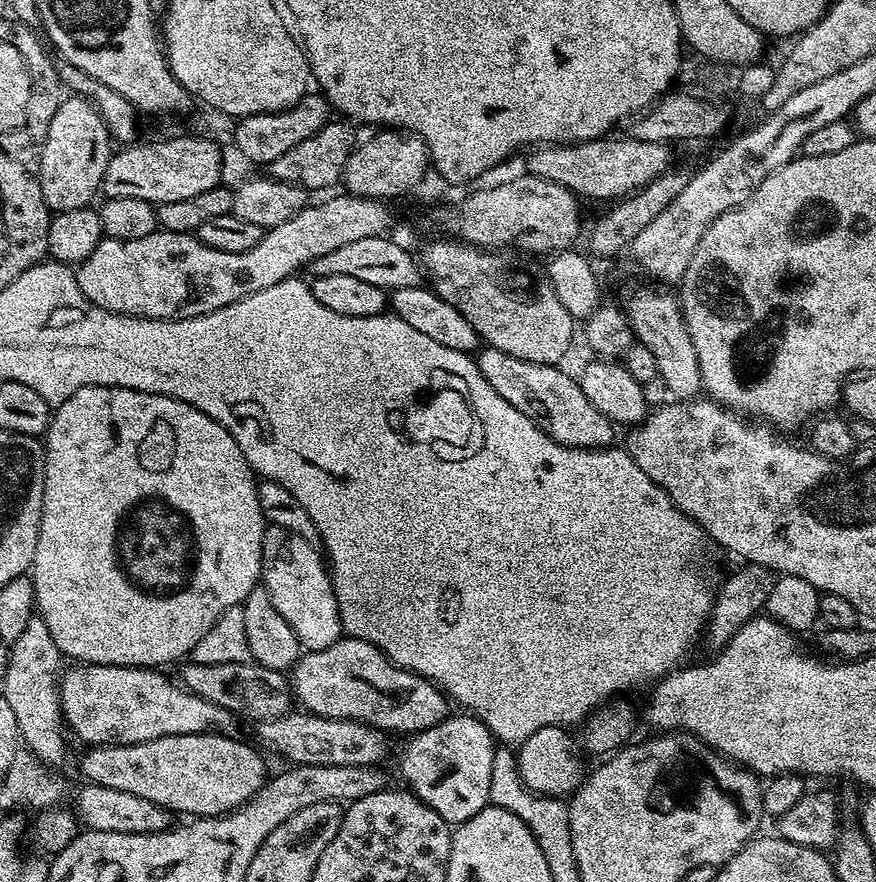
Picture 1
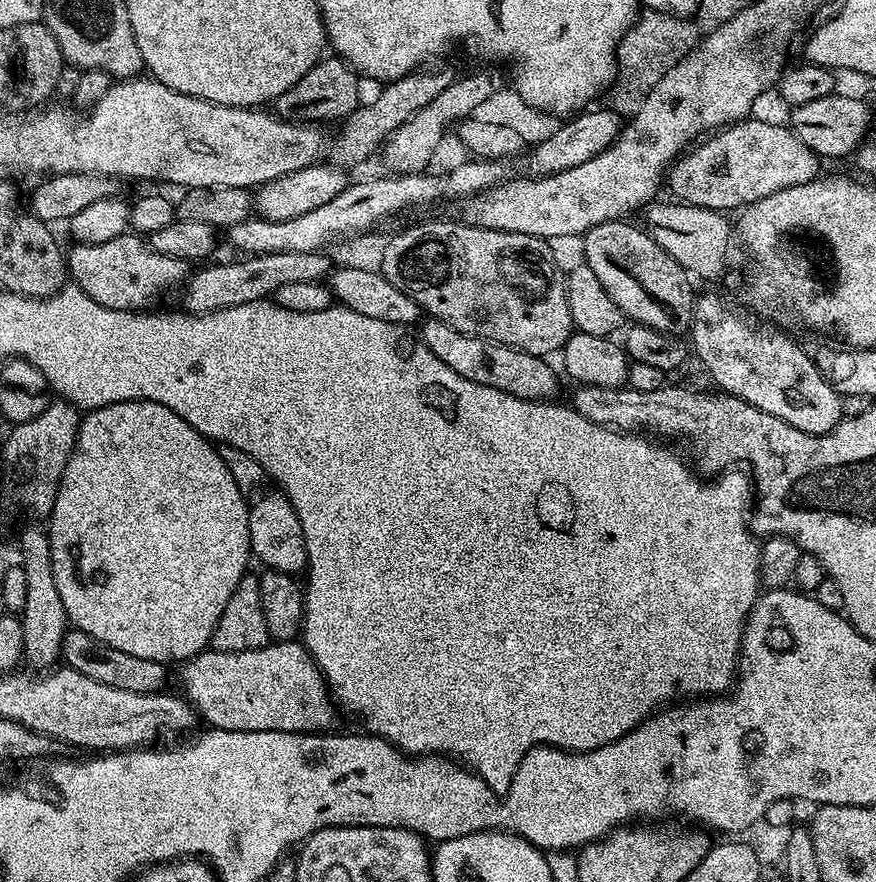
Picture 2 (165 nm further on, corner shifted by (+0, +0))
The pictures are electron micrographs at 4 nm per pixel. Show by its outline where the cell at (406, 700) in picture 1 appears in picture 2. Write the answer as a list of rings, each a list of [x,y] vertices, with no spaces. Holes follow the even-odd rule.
[[[285,640],[283,642],[269,642],[262,648],[254,650],[242,650],[241,652],[217,652],[215,650],[205,650],[199,652],[196,656],[191,656],[188,660],[183,661],[182,668],[184,673],[181,674],[180,680],[184,683],[182,689],[183,695],[189,704],[196,709],[199,717],[206,724],[214,728],[221,728],[227,732],[310,732],[319,733],[321,730],[328,730],[332,724],[332,704],[334,708],[334,700],[330,695],[330,689],[324,679],[324,675],[320,673],[320,668],[316,665],[316,661],[312,659],[312,655],[304,647],[303,643],[296,640]]]

